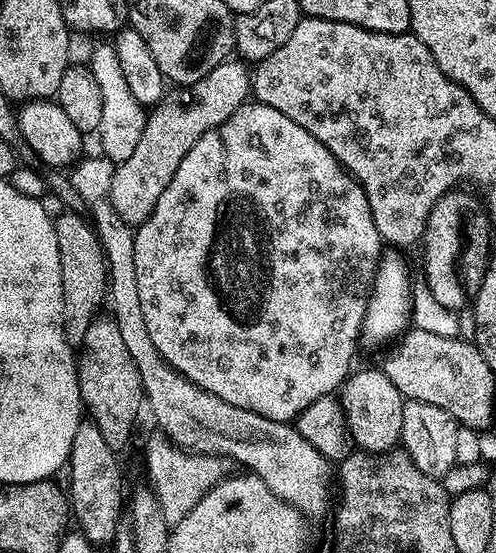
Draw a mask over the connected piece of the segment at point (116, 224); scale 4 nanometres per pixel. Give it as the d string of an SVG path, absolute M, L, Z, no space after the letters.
M103 155L97 157L85 156L81 158L69 172L69 179L79 195L80 203L87 207L90 221L99 237L99 243L104 249L104 255L108 263L108 309L111 309L110 317L118 325L118 331L125 342L126 349L130 352L131 360L138 365L139 377L142 379L143 391L148 410L150 409L161 434L169 439L178 449L188 454L216 455L219 458L231 461L234 459L242 463L251 474L260 477L266 482L271 491L278 497L282 497L290 505L299 509L307 509L315 499L324 499L328 495L328 482L333 482L334 471L330 468L329 460L320 453L308 441L297 433L295 426L288 423L270 421L261 414L251 413L246 409L239 409L236 405L222 401L220 397L214 397L209 391L202 390L194 385L184 375L177 373L154 346L150 333L147 332L146 319L142 312L142 303L139 300L138 281L135 276L134 241L135 230L133 226L122 217L118 216L117 209L110 199L113 173L116 165Z

